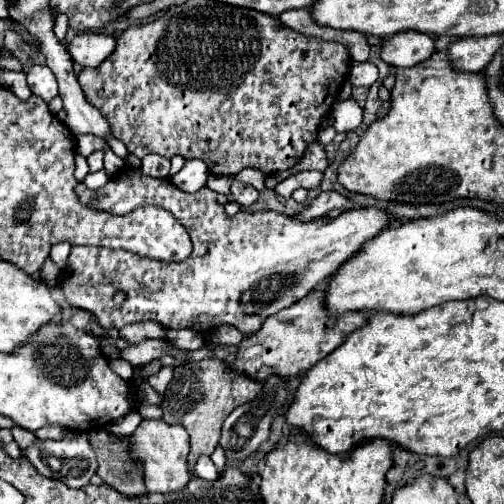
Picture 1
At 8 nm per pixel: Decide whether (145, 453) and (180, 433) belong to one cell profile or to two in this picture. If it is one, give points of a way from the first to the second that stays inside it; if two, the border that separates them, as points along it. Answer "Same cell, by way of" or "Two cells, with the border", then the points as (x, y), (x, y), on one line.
Same cell, by way of (166, 463)

